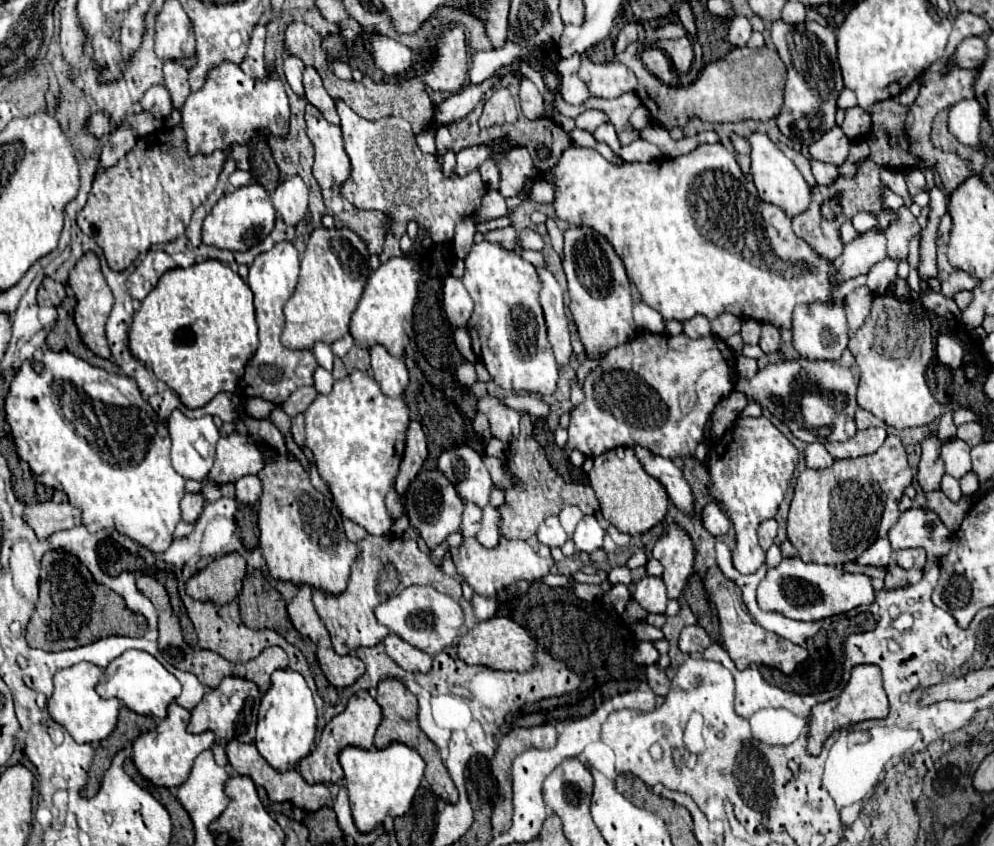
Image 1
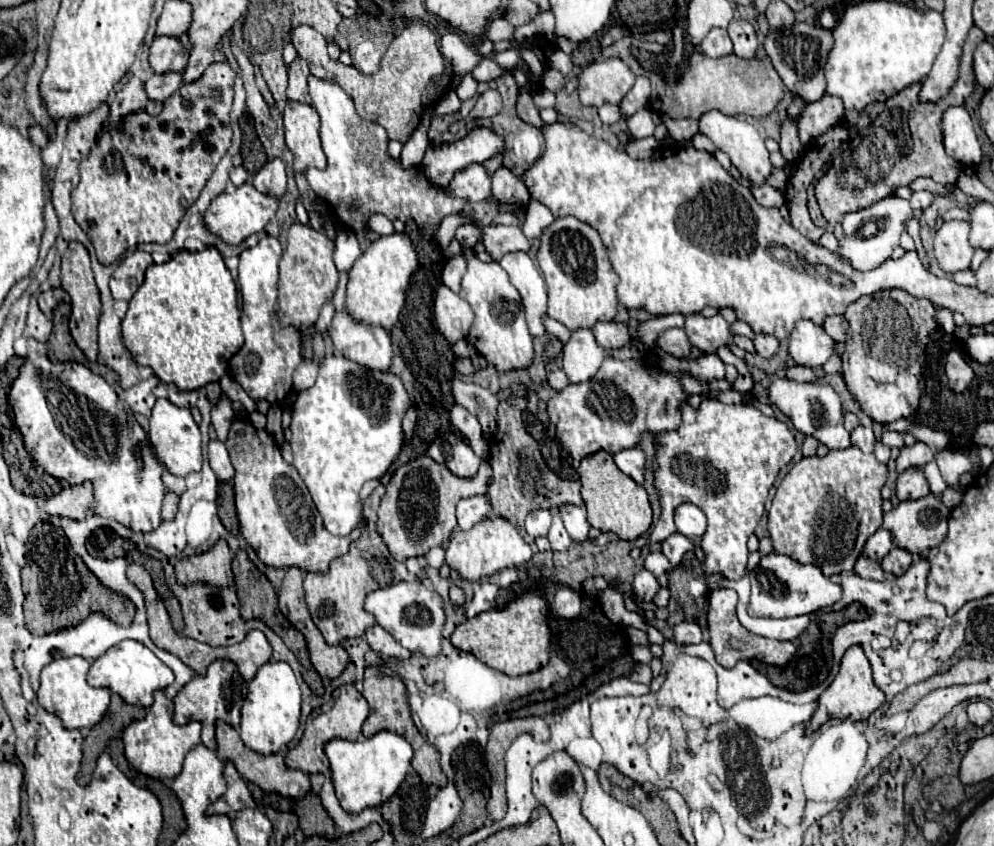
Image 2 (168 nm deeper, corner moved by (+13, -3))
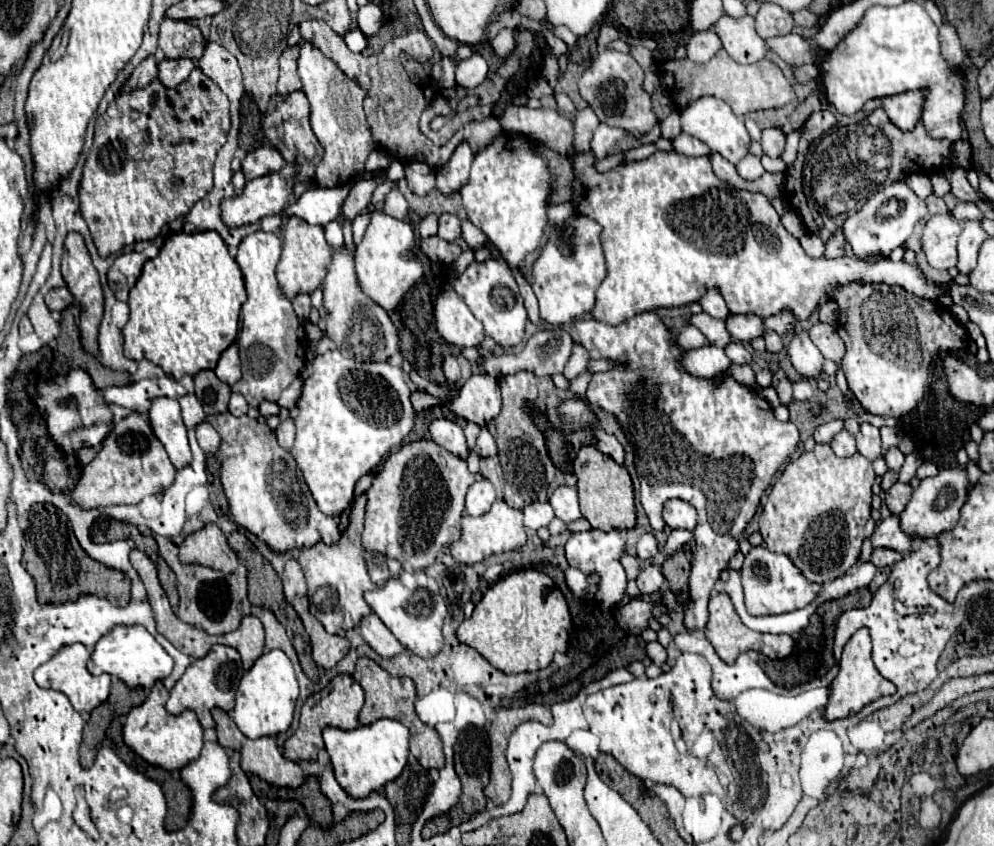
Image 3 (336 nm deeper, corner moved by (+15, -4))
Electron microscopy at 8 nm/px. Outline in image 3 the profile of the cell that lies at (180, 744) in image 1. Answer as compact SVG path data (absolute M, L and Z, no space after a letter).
M157 682L151 688L147 700L141 706L135 706L127 714L127 720L123 726L123 738L125 738L125 744L135 754L139 754L145 762L149 762L151 766L159 766L167 772L173 772L177 768L183 768L185 764L189 764L191 760L195 760L201 754L203 728L191 710L187 710L179 716L171 716L165 710L167 696L169 696L169 692L165 690L163 682Z

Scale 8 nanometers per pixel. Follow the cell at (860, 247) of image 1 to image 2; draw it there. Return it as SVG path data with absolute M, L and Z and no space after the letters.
M889 195L889 197L873 203L871 207L859 209L855 213L847 213L841 223L845 235L839 241L839 255L847 257L847 261L851 261L851 265L859 271L879 267L883 261L887 261L891 257L893 249L899 247L899 239L907 231L905 223L913 217L915 217L915 213L913 213L913 207L909 205L909 201L901 199L897 195Z

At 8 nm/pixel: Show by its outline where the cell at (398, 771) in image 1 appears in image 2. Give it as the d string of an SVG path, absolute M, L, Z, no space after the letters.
M379 731L373 737L359 741L331 739L325 745L325 753L331 763L337 797L341 801L341 807L349 813L361 813L365 807L379 807L383 801L393 797L403 783L413 757L409 741L403 735L391 731Z

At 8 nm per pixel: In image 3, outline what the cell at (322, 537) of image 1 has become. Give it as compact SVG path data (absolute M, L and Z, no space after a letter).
M229 412L223 414L215 414L215 416L207 416L207 422L219 432L221 436L221 450L219 450L219 460L221 460L221 484L225 490L225 496L229 500L229 512L233 516L233 520L249 530L251 534L255 534L259 540L263 540L273 552L285 552L285 550L301 550L305 546L315 546L317 542L325 542L325 544L333 544L337 542L337 538L341 538L339 534L339 518L327 518L315 504L303 474L299 474L297 464L293 460L293 456L283 450L277 444L275 432L267 428L267 424L259 424L257 420L249 418L249 416L233 416Z

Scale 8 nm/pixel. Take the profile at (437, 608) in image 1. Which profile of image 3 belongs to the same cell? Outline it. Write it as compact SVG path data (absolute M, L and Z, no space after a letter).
M403 570L399 578L391 578L385 586L365 592L365 602L381 618L381 622L391 630L391 634L411 652L421 658L435 656L443 646L443 620L447 616L445 600L439 594L437 582L425 572L407 572Z

